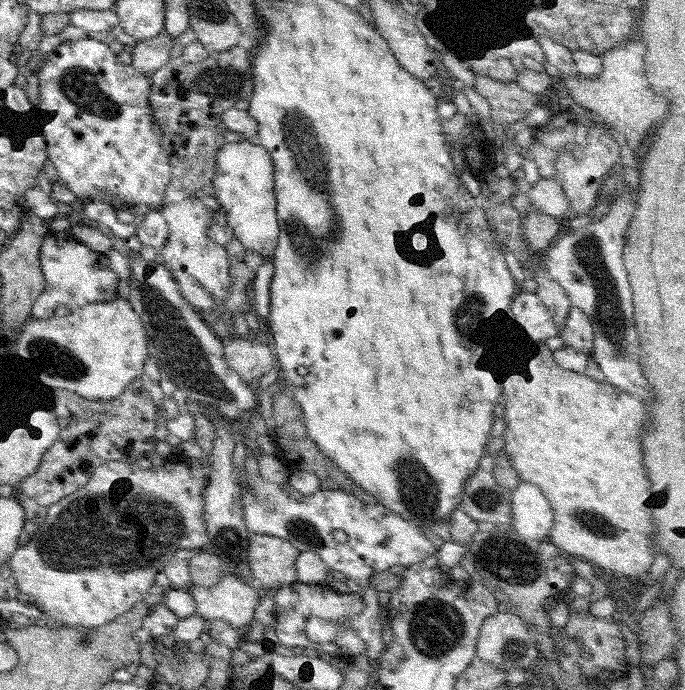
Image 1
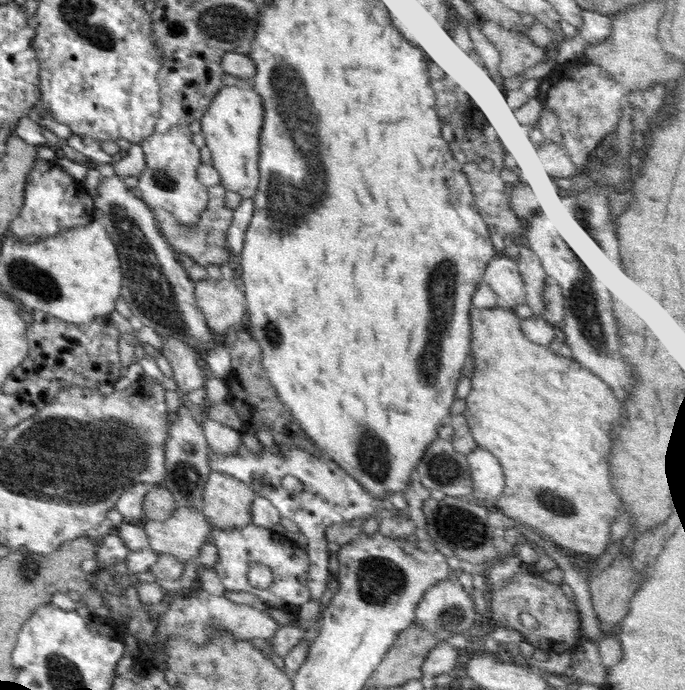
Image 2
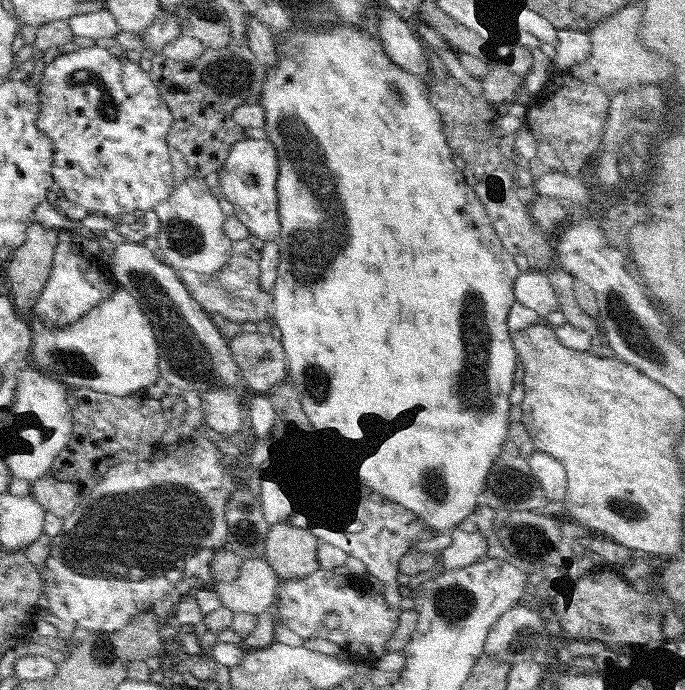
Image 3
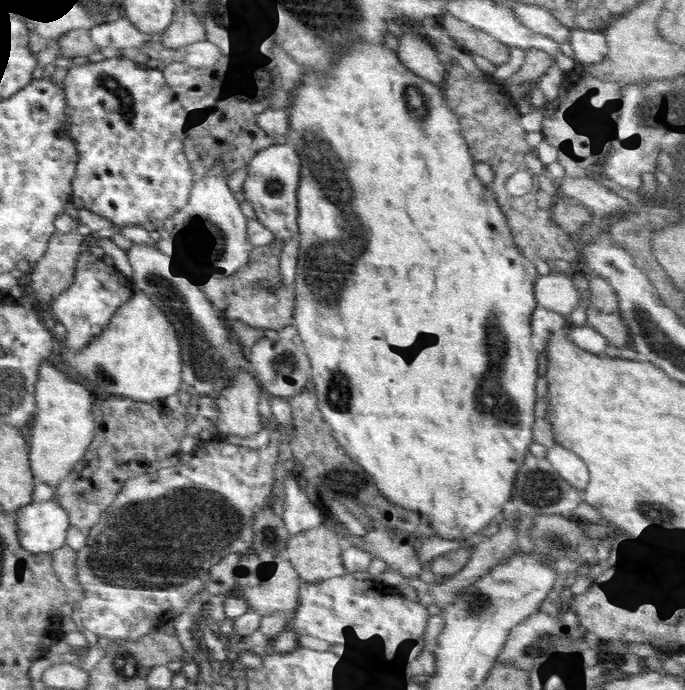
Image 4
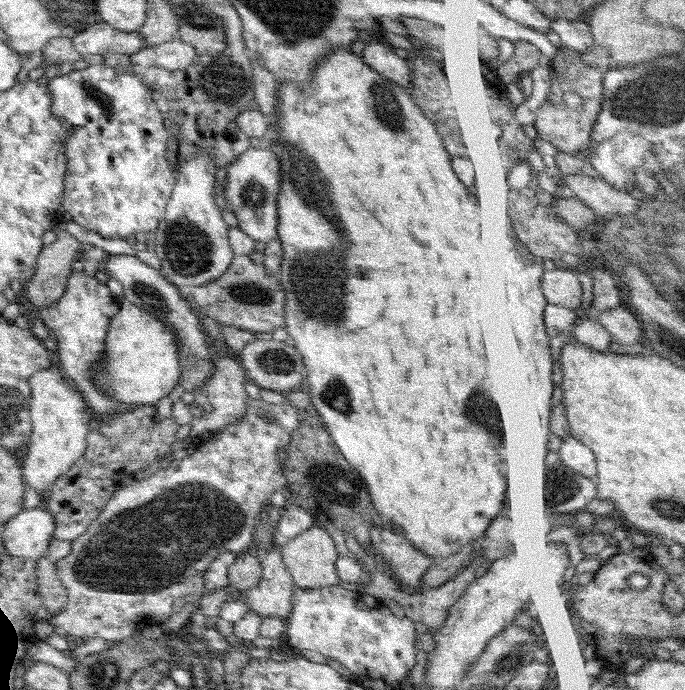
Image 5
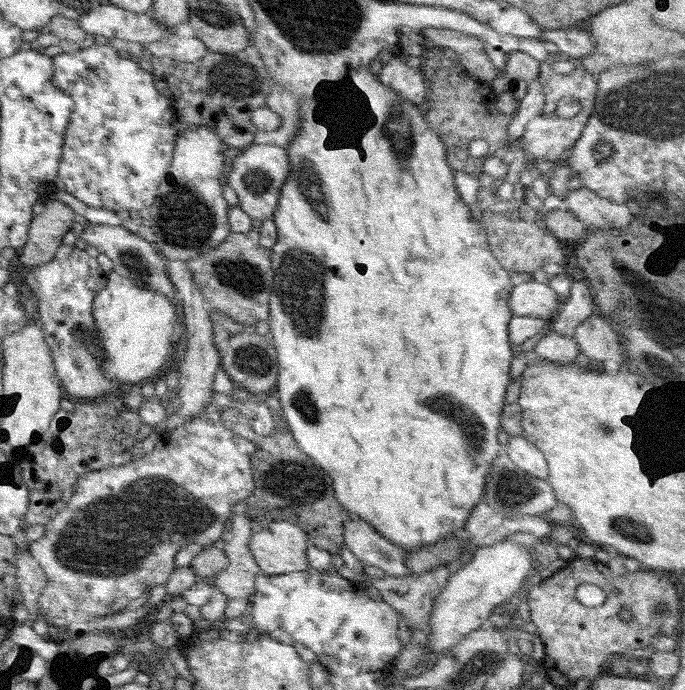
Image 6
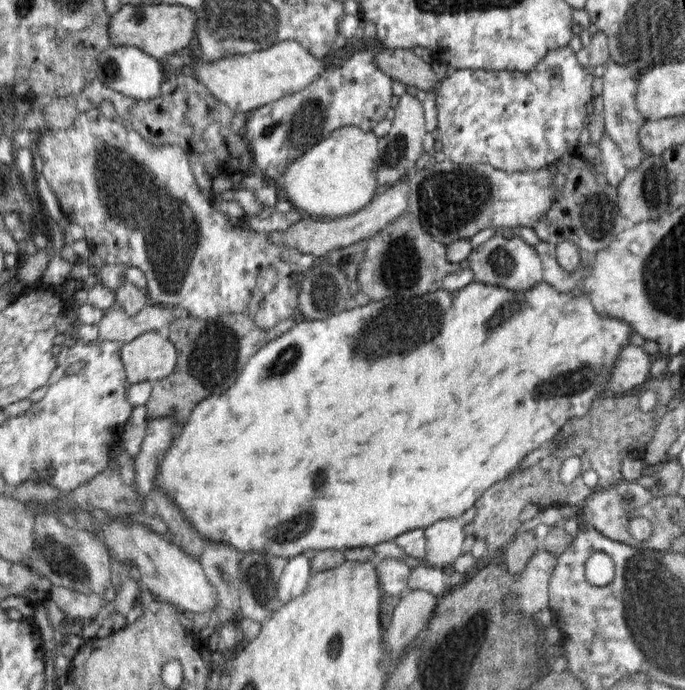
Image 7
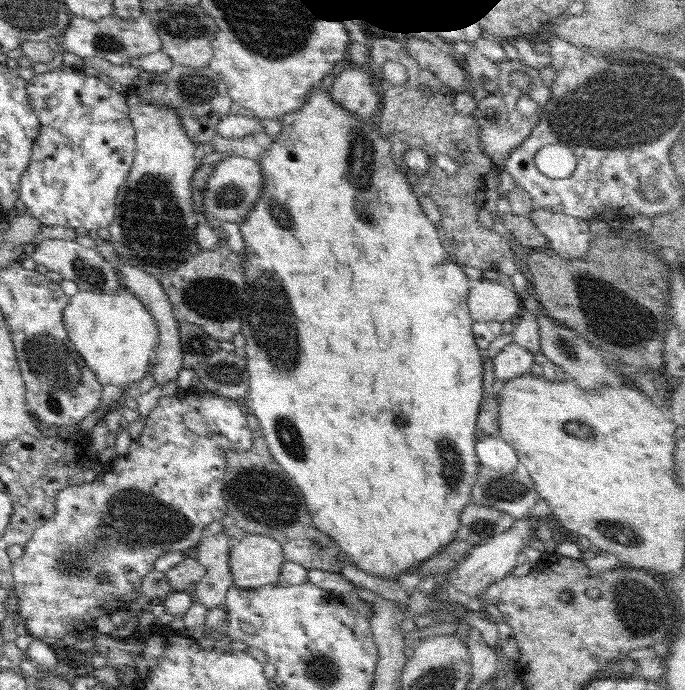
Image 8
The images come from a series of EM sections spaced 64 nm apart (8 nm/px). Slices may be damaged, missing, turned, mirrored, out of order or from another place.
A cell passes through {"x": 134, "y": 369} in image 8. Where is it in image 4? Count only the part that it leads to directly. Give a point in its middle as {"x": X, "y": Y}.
{"x": 139, "y": 357}

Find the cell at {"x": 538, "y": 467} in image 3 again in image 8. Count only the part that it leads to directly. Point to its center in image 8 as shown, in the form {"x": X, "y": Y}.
{"x": 493, "y": 452}

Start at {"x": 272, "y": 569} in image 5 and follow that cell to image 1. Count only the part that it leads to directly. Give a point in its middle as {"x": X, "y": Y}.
{"x": 232, "y": 599}

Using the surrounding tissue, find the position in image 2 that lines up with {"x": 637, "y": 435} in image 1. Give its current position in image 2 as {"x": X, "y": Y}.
{"x": 597, "y": 414}

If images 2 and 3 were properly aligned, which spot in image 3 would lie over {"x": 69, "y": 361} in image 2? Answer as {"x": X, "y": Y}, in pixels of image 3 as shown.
{"x": 114, "y": 437}

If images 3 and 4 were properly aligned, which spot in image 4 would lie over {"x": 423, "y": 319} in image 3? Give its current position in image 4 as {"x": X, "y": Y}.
{"x": 443, "y": 323}

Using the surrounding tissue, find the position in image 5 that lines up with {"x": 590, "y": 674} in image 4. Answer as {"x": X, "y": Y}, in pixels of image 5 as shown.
{"x": 593, "y": 669}

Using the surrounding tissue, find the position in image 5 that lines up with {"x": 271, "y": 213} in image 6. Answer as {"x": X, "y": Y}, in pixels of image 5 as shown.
{"x": 275, "y": 228}

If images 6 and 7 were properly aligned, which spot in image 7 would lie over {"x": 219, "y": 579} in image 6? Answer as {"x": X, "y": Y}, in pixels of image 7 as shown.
{"x": 113, "y": 311}

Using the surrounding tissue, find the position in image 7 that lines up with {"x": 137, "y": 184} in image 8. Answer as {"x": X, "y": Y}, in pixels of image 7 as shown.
{"x": 494, "y": 179}

